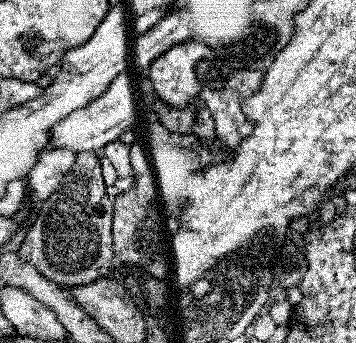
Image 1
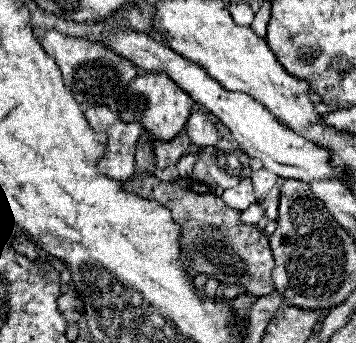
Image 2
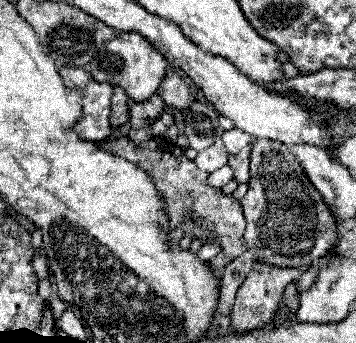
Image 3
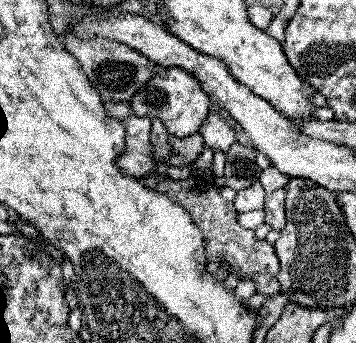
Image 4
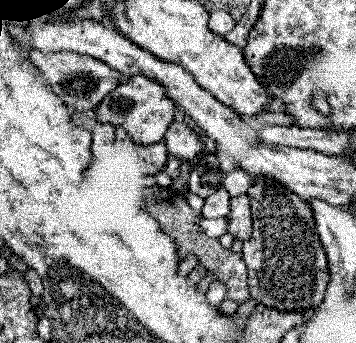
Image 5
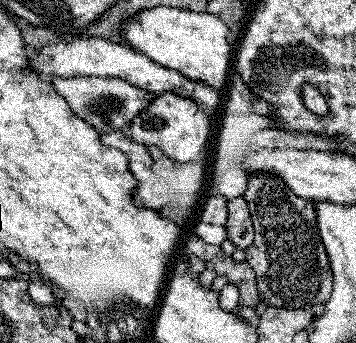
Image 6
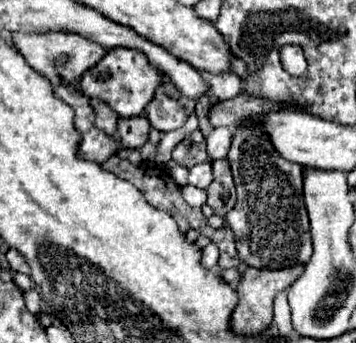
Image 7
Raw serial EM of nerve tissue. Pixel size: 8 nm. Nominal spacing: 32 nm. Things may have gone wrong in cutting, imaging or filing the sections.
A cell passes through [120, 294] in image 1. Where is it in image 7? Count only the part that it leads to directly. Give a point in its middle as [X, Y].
[258, 288]

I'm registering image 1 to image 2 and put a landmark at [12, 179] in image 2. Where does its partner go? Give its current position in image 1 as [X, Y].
[336, 138]

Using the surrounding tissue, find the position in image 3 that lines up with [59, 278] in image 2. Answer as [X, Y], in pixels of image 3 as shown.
[30, 238]

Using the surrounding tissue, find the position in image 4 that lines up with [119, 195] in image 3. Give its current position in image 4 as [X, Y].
[154, 231]

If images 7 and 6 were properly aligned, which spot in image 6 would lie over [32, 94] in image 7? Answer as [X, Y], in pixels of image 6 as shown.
[76, 139]

